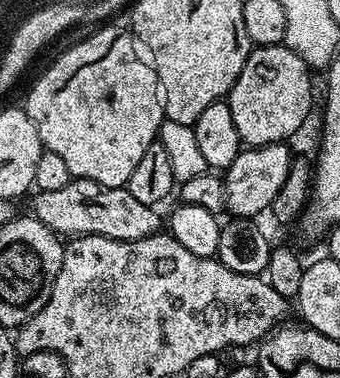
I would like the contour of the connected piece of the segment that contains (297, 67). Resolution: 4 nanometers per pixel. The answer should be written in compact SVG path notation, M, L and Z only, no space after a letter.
M260 46L251 49L248 60L236 80L236 84L230 89L228 101L232 112L232 121L236 123L236 132L240 132L243 143L247 147L267 146L273 142L286 142L306 122L310 114L310 101L314 94L310 91L310 67L285 46Z

